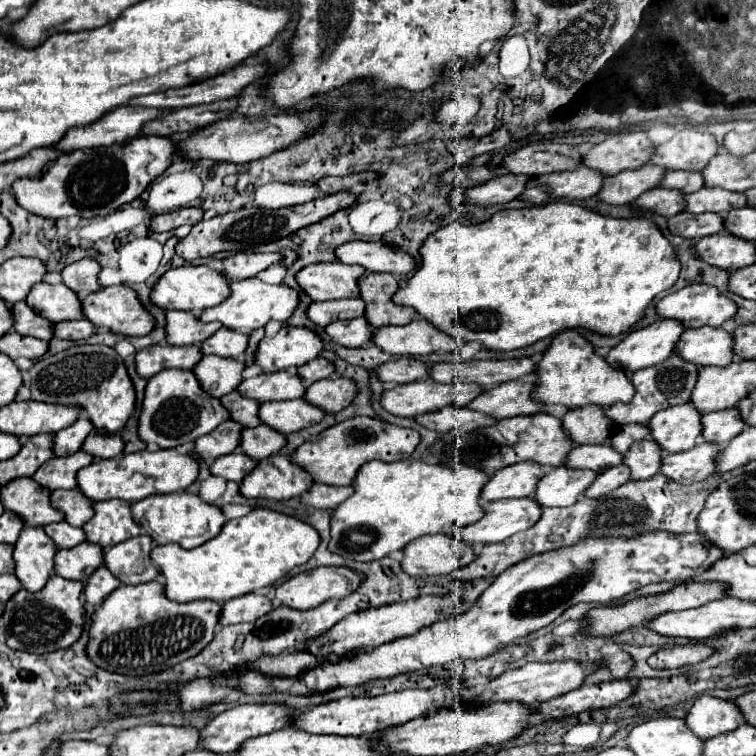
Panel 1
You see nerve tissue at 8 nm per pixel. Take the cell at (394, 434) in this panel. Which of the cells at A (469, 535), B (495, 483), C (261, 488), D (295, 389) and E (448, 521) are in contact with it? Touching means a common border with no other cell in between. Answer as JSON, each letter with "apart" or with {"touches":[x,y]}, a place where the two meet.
{"A":"apart","B":"apart","C":{"touches":[301,469]},"D":"apart","E":{"touches":[378,460]}}

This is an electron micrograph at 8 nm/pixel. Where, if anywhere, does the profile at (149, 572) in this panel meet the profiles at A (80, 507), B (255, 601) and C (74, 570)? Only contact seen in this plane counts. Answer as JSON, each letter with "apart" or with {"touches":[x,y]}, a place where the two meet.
{"A":"apart","B":"apart","C":{"touches":[103,557]}}

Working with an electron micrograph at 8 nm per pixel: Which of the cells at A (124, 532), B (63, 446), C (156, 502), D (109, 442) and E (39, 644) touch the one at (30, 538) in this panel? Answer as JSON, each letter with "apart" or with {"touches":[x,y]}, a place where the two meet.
{"A":"apart","B":"apart","C":"apart","D":"apart","E":{"touches":[40,589]}}

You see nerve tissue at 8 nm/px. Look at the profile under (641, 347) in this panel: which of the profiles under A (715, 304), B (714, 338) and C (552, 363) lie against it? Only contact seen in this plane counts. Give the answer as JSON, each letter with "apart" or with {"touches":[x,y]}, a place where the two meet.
{"A":{"touches":[673,319]},"B":{"touches":[678,340]},"C":{"touches":[616,366]}}

